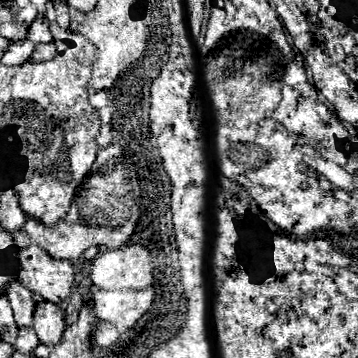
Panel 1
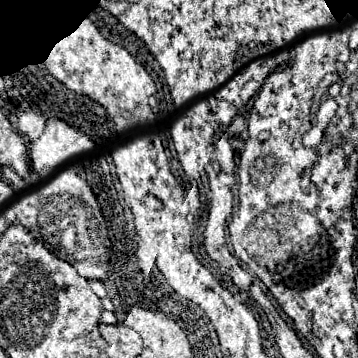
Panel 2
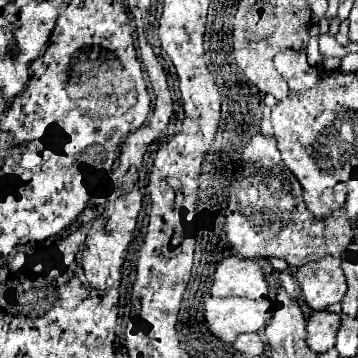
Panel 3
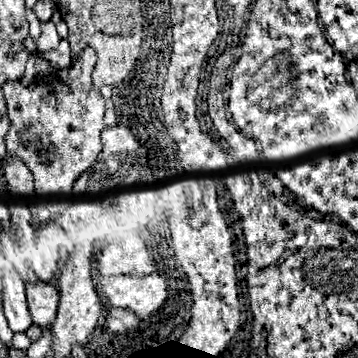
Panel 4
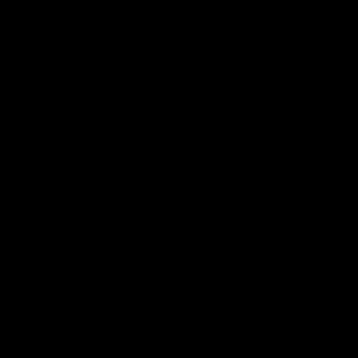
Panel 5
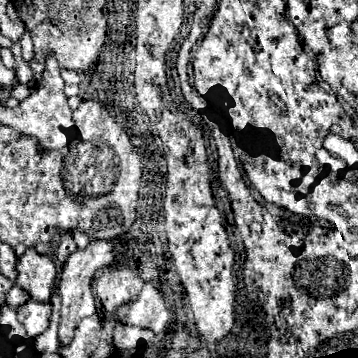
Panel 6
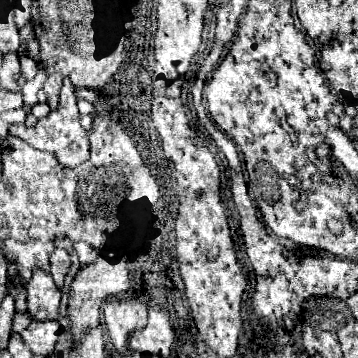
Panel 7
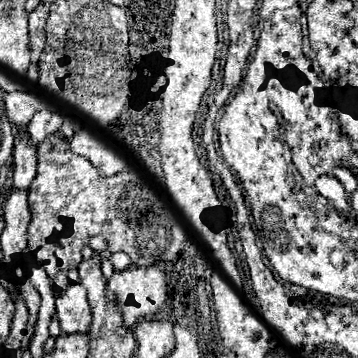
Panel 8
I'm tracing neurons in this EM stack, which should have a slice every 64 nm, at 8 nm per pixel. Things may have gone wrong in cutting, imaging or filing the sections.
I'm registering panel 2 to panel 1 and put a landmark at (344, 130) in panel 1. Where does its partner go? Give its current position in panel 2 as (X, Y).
(355, 155)

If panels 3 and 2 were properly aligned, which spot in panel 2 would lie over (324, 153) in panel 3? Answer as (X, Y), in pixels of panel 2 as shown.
(38, 289)

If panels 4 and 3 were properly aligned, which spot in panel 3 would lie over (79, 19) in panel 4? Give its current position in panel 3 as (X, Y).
(295, 29)

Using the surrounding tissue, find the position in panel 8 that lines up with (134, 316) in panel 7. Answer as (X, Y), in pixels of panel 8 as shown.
(163, 330)

